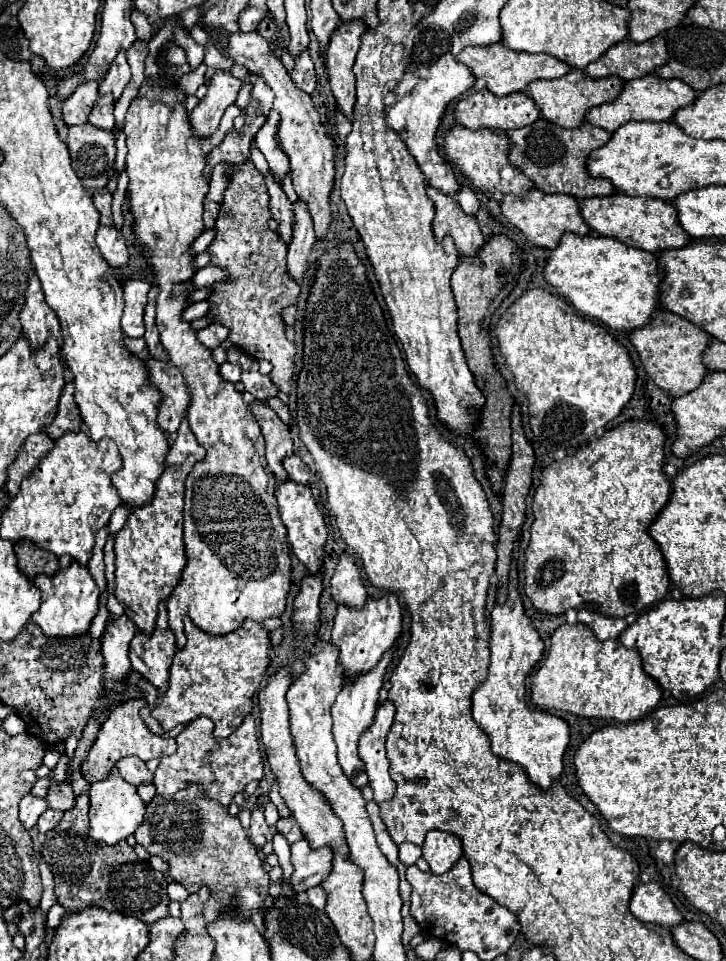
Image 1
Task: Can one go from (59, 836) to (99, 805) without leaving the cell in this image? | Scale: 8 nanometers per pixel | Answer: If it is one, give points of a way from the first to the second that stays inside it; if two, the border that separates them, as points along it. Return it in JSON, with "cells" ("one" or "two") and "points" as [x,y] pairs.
{"cells":"two","points":[[88,791],[90,798],[88,835],[92,839],[97,839],[97,842],[105,843],[107,846],[115,846],[122,839],[126,840]]}

